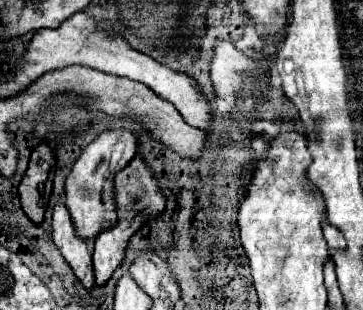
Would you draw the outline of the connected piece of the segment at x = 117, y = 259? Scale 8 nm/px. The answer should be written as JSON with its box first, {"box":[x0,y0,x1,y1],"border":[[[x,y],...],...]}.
{"box":[93,218,143,286],"border":[[[119,218],[119,222],[101,232],[95,240],[95,252],[93,252],[93,270],[95,270],[95,282],[99,286],[107,284],[107,280],[111,278],[111,274],[121,266],[123,258],[125,258],[125,248],[129,238],[135,234],[135,230],[139,230],[143,224],[143,218],[133,220],[127,226],[125,218]]]}

